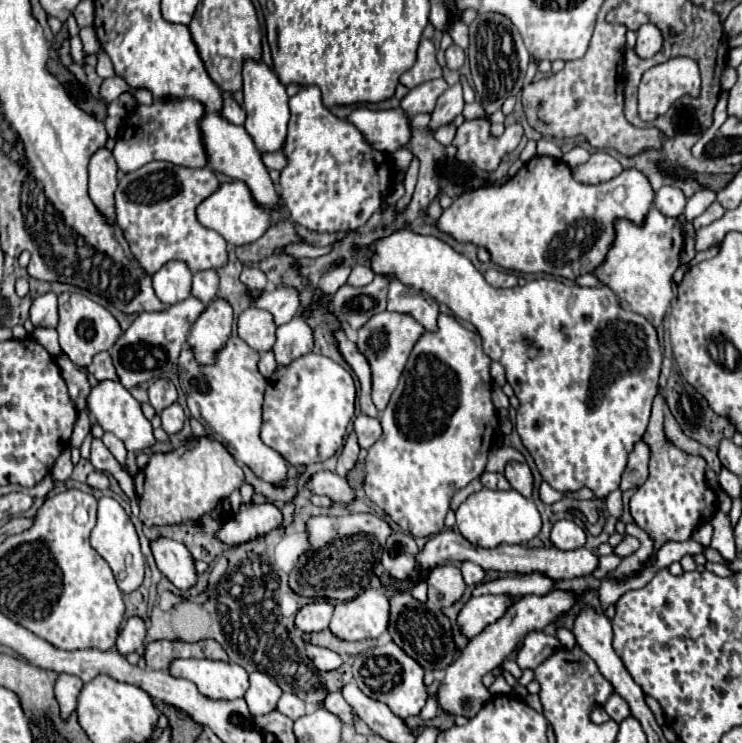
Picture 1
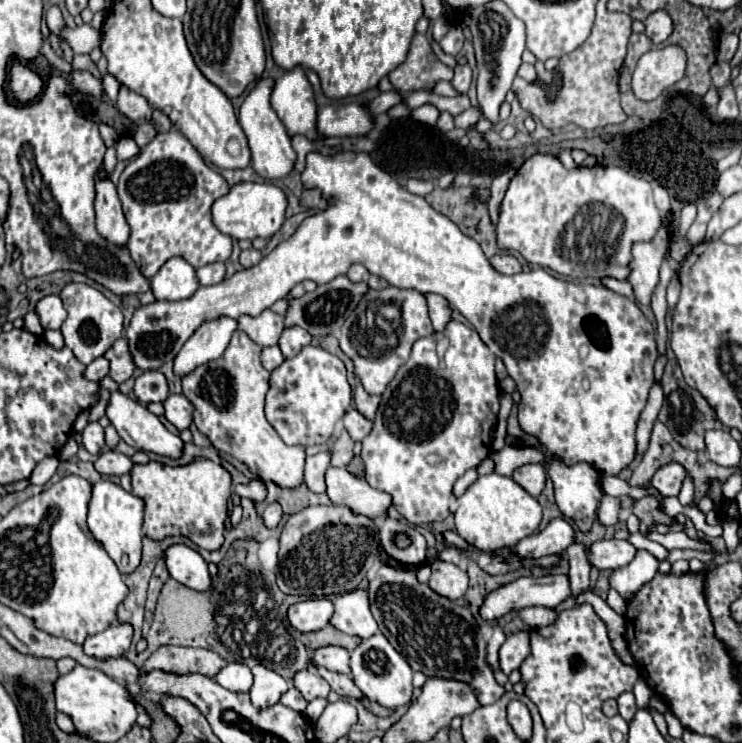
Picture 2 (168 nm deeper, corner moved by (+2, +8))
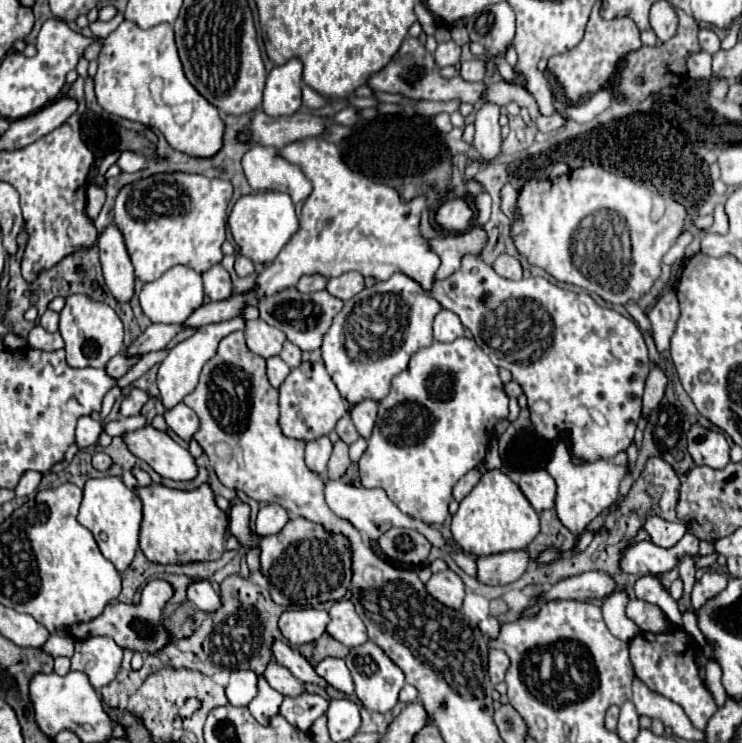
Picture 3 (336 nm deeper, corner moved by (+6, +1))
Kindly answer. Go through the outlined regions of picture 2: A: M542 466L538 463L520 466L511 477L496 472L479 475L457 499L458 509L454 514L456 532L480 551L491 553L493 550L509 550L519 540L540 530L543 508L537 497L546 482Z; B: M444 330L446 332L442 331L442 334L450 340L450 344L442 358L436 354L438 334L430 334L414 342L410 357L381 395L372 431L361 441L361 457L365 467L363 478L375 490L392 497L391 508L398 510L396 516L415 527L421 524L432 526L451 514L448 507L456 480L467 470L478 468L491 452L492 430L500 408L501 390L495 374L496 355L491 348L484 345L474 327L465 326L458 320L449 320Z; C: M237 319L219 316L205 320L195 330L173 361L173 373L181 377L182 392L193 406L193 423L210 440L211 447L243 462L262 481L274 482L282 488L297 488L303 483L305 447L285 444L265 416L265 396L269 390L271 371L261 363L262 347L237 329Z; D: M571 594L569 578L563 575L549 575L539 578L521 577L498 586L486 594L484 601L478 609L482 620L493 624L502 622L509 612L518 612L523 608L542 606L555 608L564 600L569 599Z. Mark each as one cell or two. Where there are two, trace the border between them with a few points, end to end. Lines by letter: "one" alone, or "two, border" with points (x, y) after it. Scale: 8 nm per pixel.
A: two, border (510, 477), (523, 487), (536, 498)
B: one
C: two, border (236, 328), (231, 333), (227, 346), (219, 357), (198, 365), (181, 377)
D: one

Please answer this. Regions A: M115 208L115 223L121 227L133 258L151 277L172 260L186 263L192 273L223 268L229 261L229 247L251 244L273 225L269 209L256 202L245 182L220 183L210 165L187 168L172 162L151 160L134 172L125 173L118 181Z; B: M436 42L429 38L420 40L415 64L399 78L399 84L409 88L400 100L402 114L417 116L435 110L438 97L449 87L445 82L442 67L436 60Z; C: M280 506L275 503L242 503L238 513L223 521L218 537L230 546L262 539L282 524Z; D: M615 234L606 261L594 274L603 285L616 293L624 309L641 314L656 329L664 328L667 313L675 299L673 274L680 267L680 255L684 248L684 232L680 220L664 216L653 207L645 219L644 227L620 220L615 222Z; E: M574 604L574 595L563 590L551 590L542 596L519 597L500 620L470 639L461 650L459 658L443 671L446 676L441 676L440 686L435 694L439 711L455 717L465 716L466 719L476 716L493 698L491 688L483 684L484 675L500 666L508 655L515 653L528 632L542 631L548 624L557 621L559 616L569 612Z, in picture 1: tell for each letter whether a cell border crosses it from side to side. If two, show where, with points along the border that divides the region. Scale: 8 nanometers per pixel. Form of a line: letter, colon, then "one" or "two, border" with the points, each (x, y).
A: two, border (220, 183), (218, 188), (196, 209), (196, 217), (203, 225), (213, 229), (229, 246)
B: two, border (441, 78), (429, 79), (409, 89)
C: one
D: one
E: one

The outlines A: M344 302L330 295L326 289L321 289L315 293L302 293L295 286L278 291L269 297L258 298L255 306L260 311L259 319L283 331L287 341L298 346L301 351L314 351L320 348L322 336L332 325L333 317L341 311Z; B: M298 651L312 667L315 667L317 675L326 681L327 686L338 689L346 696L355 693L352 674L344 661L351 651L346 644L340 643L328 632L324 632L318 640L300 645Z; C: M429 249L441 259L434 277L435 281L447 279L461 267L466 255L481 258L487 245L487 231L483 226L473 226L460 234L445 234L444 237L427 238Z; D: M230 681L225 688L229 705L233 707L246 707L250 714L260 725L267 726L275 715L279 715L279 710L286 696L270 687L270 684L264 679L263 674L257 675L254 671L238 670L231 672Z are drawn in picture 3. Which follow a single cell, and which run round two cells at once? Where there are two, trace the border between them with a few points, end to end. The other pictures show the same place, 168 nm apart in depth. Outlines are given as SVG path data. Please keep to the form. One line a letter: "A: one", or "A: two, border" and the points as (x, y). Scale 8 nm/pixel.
A: one
B: two, border (343, 659), (328, 656), (315, 667)
C: one
D: two, border (259, 676), (256, 684), (256, 694), (248, 705)

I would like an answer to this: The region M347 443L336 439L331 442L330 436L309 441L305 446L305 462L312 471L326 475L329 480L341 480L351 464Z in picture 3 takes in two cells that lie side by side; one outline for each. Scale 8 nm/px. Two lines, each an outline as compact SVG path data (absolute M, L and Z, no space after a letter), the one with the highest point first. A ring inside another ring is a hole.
M324 435L321 438L309 441L305 446L305 462L312 471L326 475L328 460L333 451L333 442L330 436Z
M339 439L333 442L333 451L327 464L326 479L341 480L351 464L348 451L347 443L343 443Z

